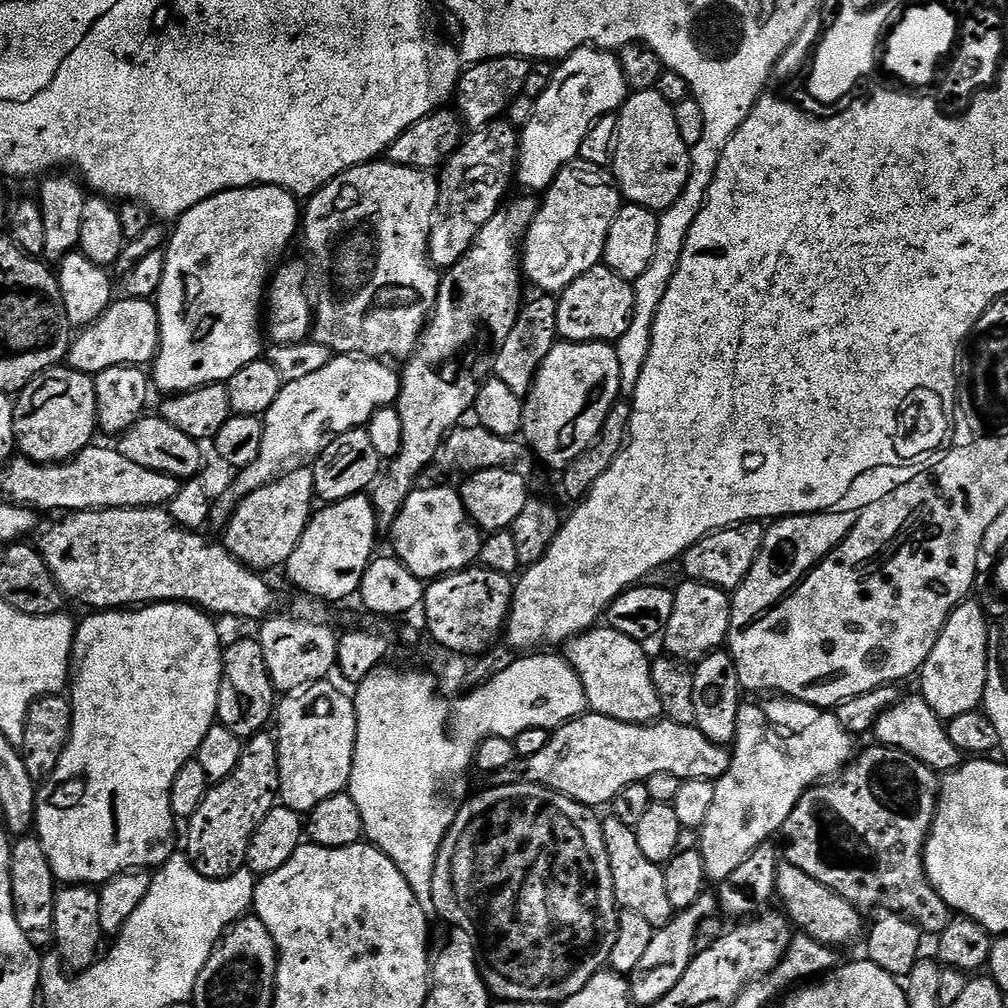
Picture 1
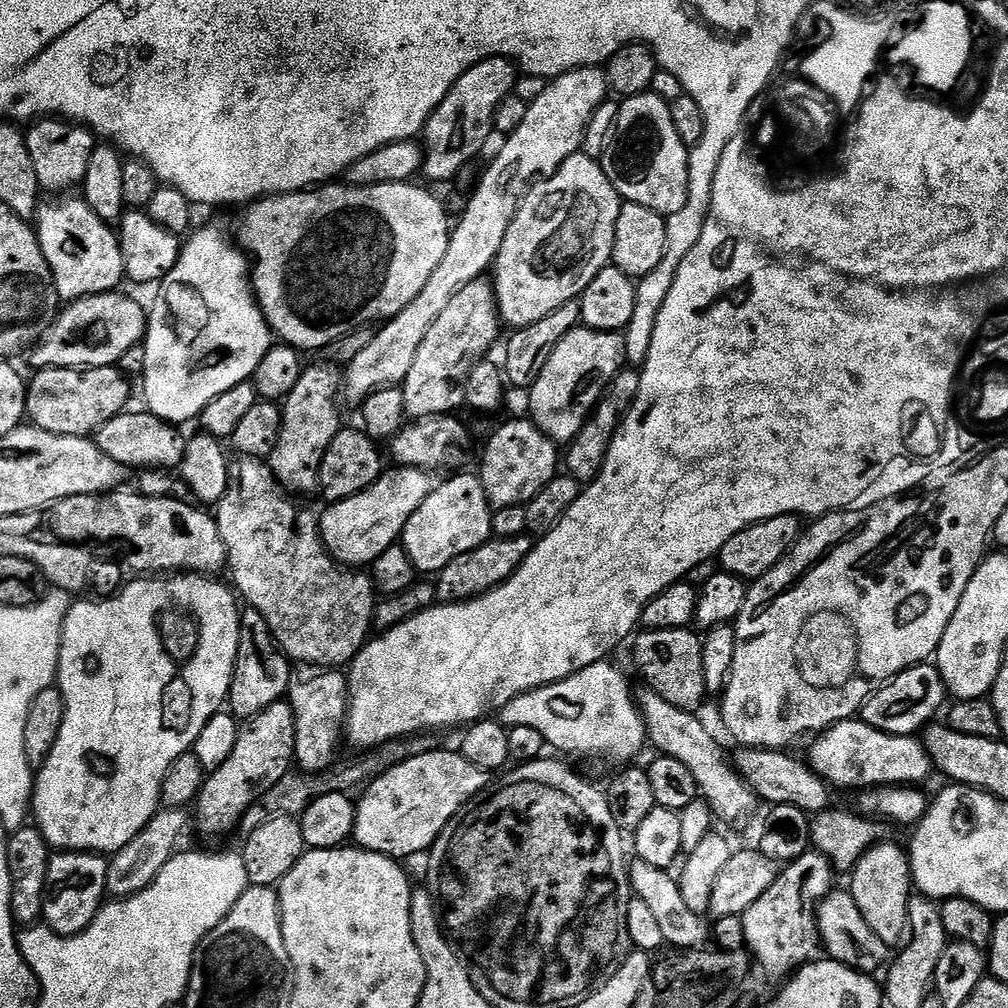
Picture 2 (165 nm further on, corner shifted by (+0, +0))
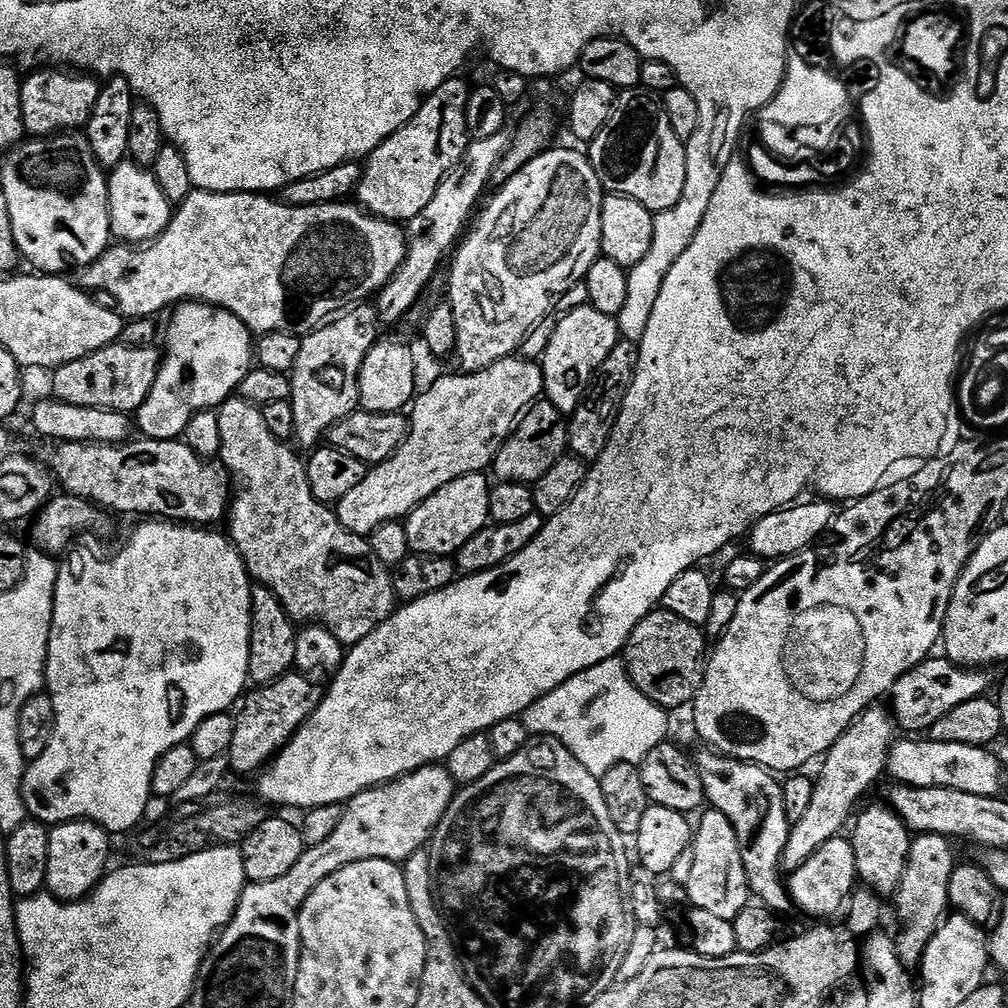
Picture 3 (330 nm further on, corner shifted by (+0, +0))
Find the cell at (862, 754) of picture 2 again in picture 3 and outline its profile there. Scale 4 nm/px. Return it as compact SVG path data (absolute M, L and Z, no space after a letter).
M903 738L897 739L888 754L887 775L893 781L909 784L911 788L949 788L960 790L966 794L979 796L1001 795L1004 788L1004 768L1000 765L998 757L988 748L978 746L962 746L958 742L934 742L931 738Z

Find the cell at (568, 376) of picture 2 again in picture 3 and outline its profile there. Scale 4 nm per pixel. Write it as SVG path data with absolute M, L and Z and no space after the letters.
M591 306L575 308L556 320L556 329L542 358L544 396L560 412L570 414L584 401L596 372L606 362L606 354L622 339L617 317L602 314Z

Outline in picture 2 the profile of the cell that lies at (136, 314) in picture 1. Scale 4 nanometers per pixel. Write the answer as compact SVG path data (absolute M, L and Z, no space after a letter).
M120 290L99 292L96 296L83 296L79 300L65 303L52 325L43 329L42 335L27 349L28 364L32 370L41 368L106 368L115 365L121 356L143 341L144 329L148 327L145 305L123 296Z

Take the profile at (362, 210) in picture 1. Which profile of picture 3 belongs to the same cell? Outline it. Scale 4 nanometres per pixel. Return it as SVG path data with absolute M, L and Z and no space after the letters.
M194 190L173 211L170 226L156 241L141 248L109 247L79 273L78 284L92 294L105 292L128 320L156 318L163 308L199 302L226 309L254 334L289 332L303 338L337 314L371 301L391 282L407 252L406 232L399 223L369 216L352 202L292 207L268 194Z

